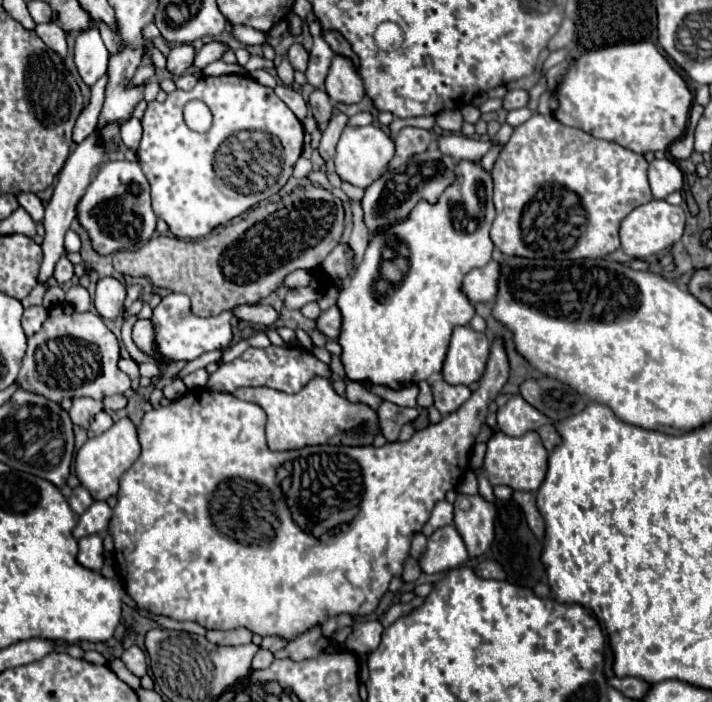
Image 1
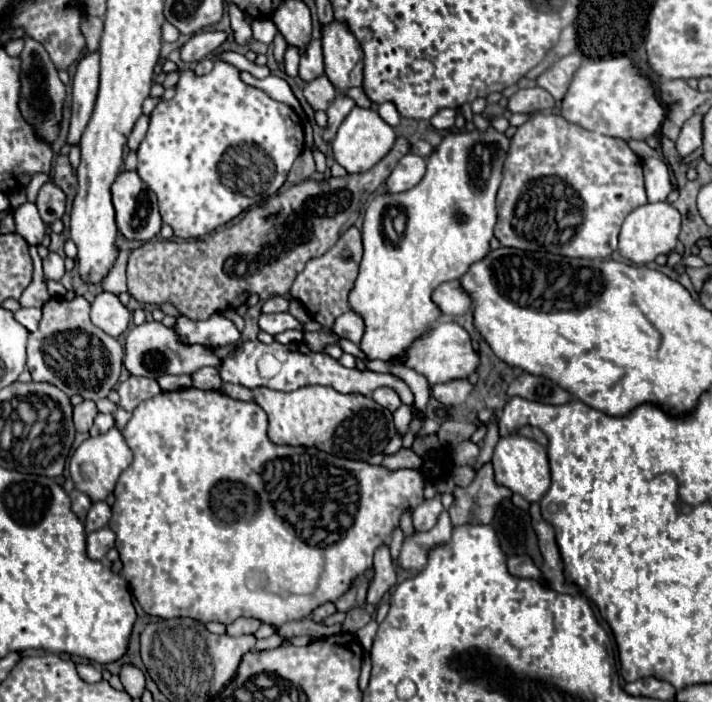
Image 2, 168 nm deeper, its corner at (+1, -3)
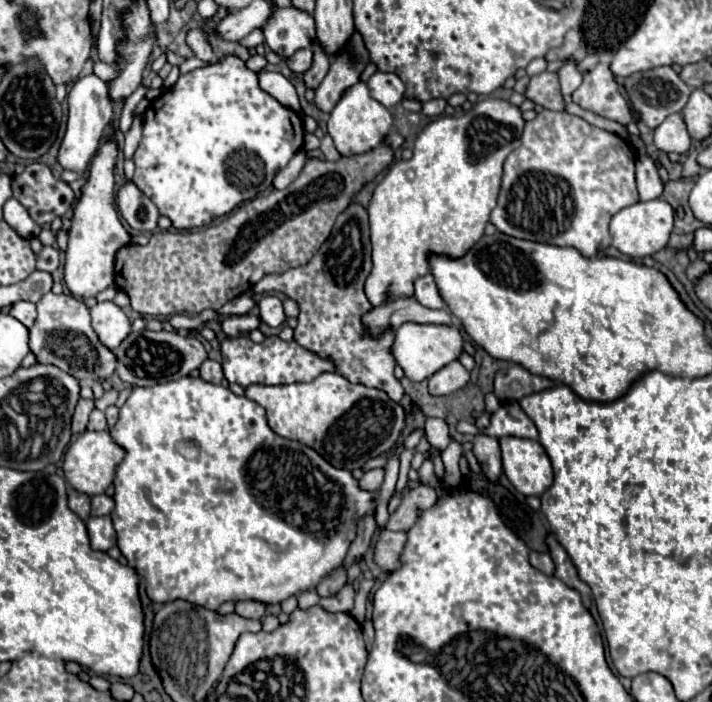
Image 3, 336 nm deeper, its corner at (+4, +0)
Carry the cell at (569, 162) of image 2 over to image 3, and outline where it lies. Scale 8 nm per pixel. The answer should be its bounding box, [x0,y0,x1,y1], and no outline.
[490,110,638,258]

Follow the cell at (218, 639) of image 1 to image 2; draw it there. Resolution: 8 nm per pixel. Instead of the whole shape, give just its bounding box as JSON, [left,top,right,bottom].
[227,619,261,637]

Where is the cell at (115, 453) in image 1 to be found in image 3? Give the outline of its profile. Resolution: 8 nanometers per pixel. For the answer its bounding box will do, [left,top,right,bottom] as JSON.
[62,432,124,496]

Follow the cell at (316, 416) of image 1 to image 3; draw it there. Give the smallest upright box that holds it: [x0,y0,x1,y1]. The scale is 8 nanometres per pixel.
[244,372,408,472]

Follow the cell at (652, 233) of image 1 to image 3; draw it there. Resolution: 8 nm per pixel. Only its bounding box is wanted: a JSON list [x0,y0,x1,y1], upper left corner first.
[610,198,674,258]

